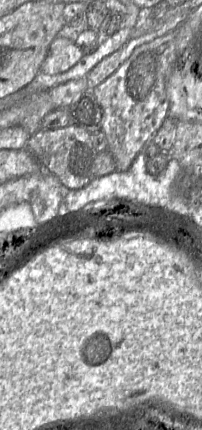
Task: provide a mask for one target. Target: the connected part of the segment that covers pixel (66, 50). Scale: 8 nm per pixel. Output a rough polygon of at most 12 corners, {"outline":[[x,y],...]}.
{"outline":[[58,35],[40,71],[66,72],[83,55],[75,41]]}

